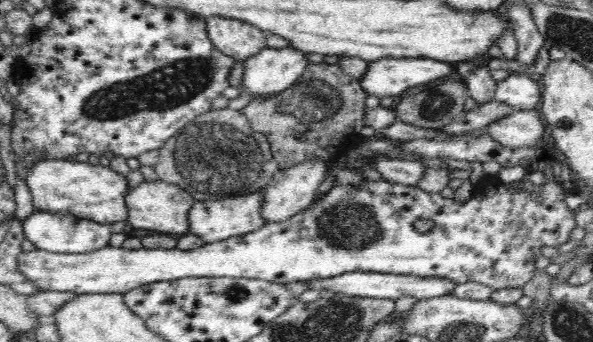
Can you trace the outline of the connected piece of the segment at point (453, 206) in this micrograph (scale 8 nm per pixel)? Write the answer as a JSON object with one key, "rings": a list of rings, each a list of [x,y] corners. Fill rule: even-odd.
{"rings":[[[486,175],[485,178],[474,187],[471,197],[466,202],[457,202],[454,198],[450,199],[441,196],[440,192],[429,193],[427,191],[423,191],[419,186],[391,183],[385,179],[381,181],[367,181],[367,183],[361,183],[361,185],[357,185],[357,187],[354,187],[352,183],[349,183],[349,185],[341,185],[341,187],[331,188],[327,193],[317,198],[308,208],[297,212],[297,215],[293,215],[291,219],[266,223],[263,227],[261,227],[261,229],[257,229],[257,231],[252,231],[245,235],[235,235],[235,237],[224,239],[223,241],[207,243],[194,250],[181,251],[176,247],[173,249],[147,249],[141,247],[136,250],[129,250],[123,247],[113,247],[110,245],[103,247],[103,249],[90,251],[89,253],[53,253],[50,251],[36,249],[34,251],[21,252],[17,255],[16,269],[18,269],[18,271],[20,271],[20,273],[22,273],[22,275],[24,275],[31,283],[33,283],[33,285],[36,285],[41,290],[71,292],[73,294],[119,293],[125,295],[129,291],[132,291],[133,288],[141,287],[148,283],[198,277],[253,278],[290,286],[291,283],[295,281],[306,282],[317,278],[332,278],[337,277],[338,275],[343,275],[344,273],[353,273],[353,271],[412,275],[413,277],[442,277],[443,279],[448,279],[449,281],[457,284],[475,281],[477,283],[482,283],[483,285],[488,285],[494,291],[511,289],[511,287],[522,288],[525,283],[533,279],[533,275],[535,273],[534,259],[536,256],[539,256],[540,247],[543,247],[543,245],[555,247],[570,241],[569,235],[571,235],[571,230],[576,227],[574,218],[576,211],[568,208],[564,200],[565,197],[572,192],[571,187],[569,187],[569,185],[562,184],[558,178],[550,178],[542,186],[536,187],[536,194],[532,196],[529,192],[526,192],[526,190],[519,190],[516,192],[509,190],[509,187],[511,187],[512,184],[513,183],[504,184],[496,176]],[[423,218],[427,218],[435,222],[433,229],[431,229],[429,233],[419,233],[413,227],[416,219]]]}

